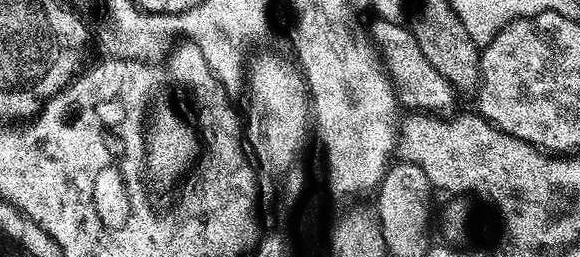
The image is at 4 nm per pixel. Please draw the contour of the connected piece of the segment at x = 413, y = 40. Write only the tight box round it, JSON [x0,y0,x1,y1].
[373,21,458,115]

